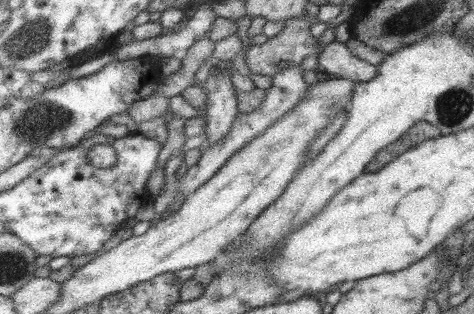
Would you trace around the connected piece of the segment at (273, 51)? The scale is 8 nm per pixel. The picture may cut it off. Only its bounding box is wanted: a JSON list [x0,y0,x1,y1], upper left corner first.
[245,19,324,77]

